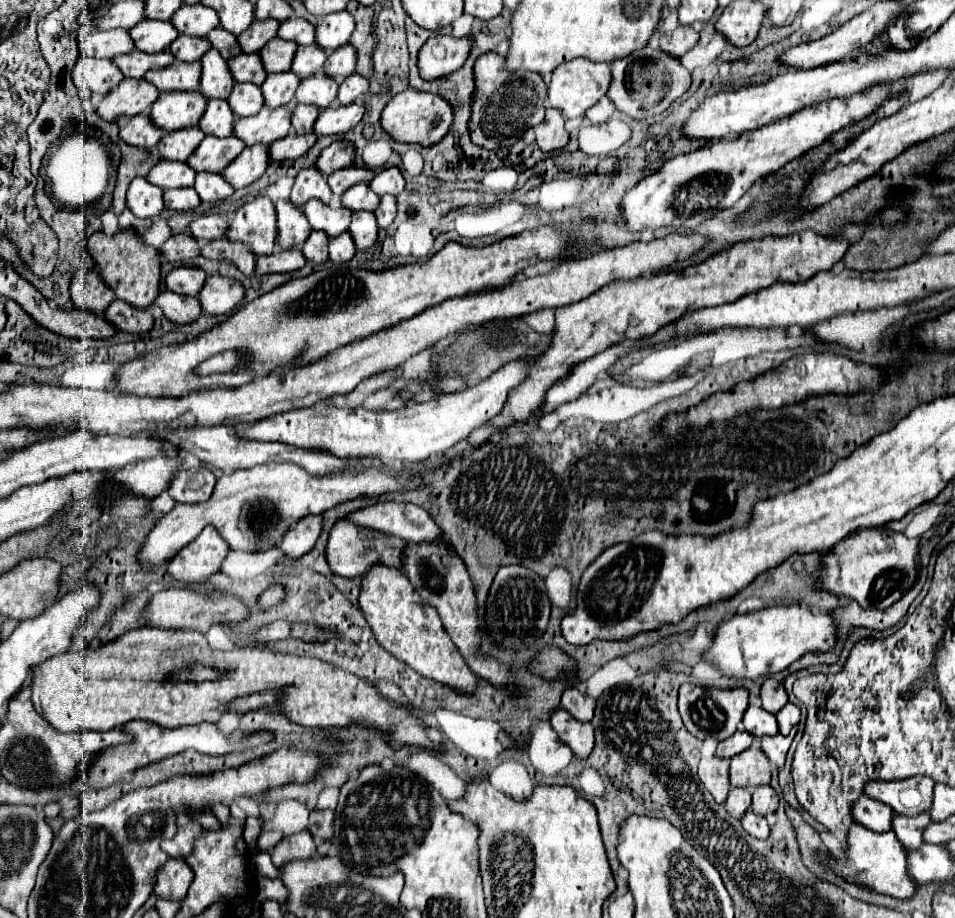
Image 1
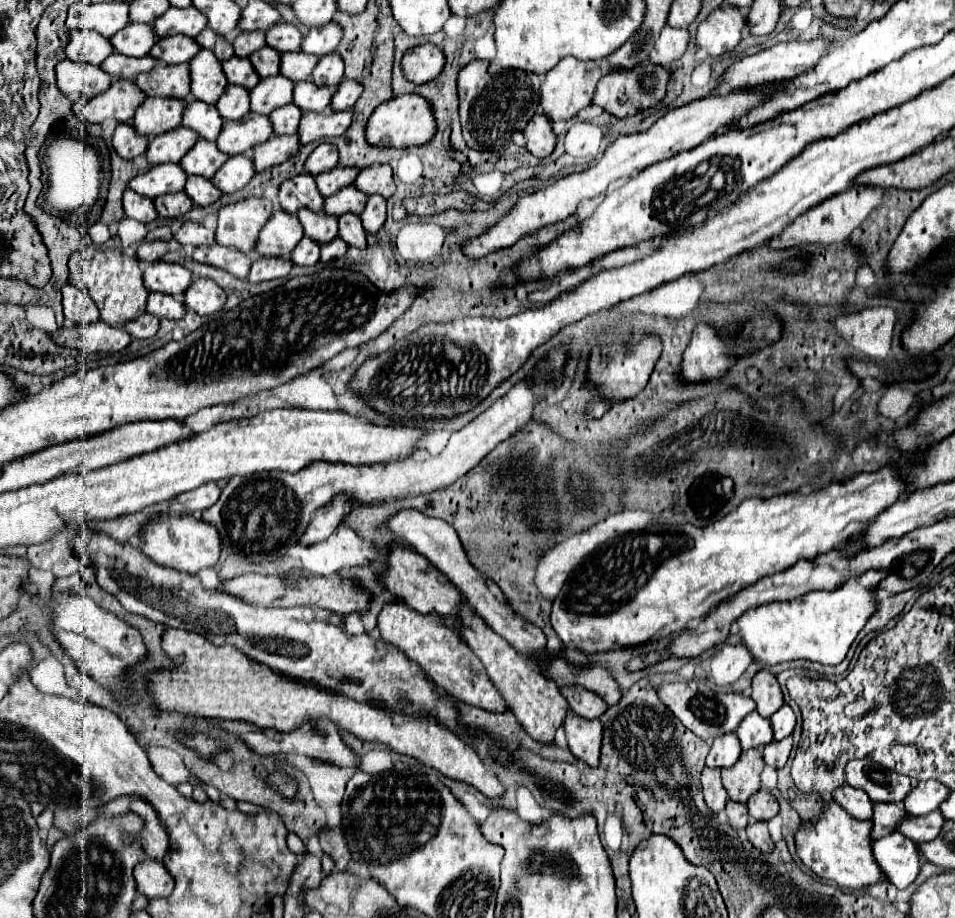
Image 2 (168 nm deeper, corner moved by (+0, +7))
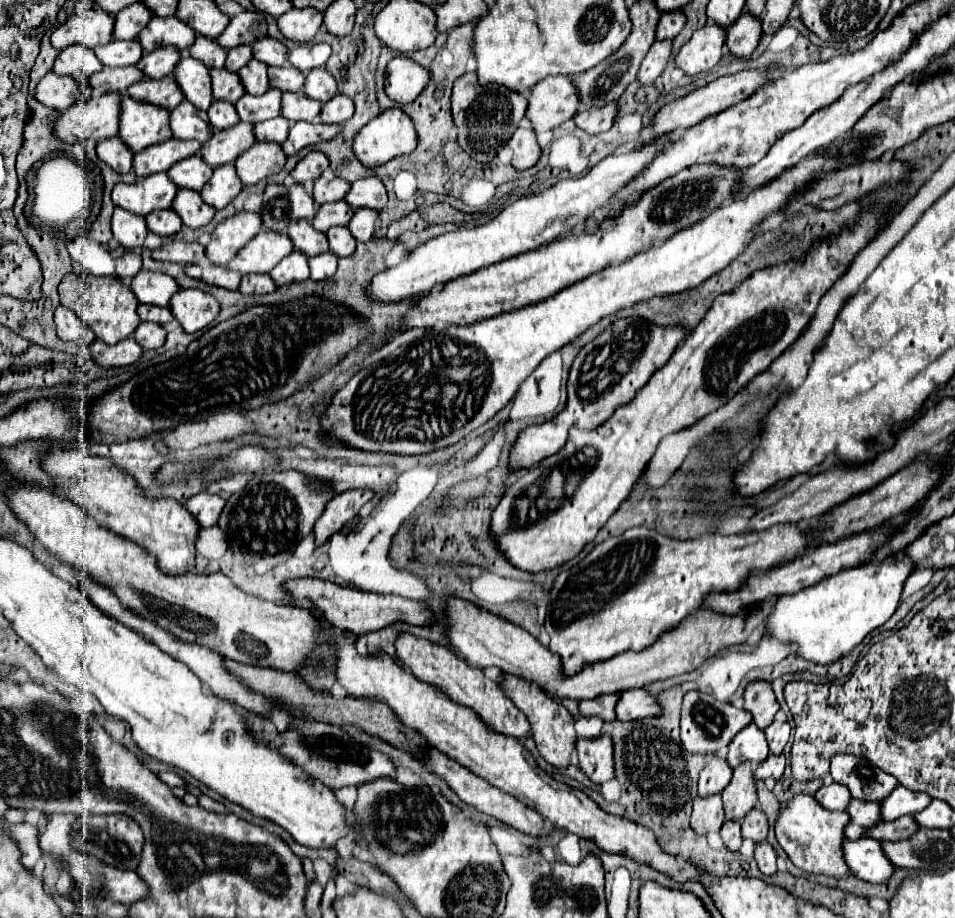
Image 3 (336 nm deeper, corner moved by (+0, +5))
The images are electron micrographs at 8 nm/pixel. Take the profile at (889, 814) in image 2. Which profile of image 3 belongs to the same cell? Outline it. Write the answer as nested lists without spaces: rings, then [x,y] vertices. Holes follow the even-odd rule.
[[[853,799],[847,807],[847,813],[851,815],[849,827],[845,829],[847,839],[861,839],[867,835],[869,829],[873,829],[877,823],[881,823],[881,805],[871,801],[857,801]]]

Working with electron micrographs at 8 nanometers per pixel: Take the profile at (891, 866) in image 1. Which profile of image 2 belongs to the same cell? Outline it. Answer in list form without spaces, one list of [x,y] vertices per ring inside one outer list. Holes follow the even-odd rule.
[[[835,801],[827,803],[821,815],[815,821],[803,821],[795,831],[797,855],[805,867],[817,873],[821,879],[835,881],[845,889],[865,889],[877,881],[883,881],[885,875],[877,869],[877,863],[871,853],[871,821],[859,821],[851,817]]]

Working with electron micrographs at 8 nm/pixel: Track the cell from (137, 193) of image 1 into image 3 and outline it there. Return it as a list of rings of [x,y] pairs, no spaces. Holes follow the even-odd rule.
[[[115,207],[113,213],[113,237],[119,241],[119,245],[127,249],[143,247],[147,235],[147,223],[143,215],[125,211],[121,207]]]

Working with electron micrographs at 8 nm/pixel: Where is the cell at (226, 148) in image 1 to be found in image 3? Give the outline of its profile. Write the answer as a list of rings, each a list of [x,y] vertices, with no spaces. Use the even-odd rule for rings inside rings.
[[[195,153],[189,159],[183,159],[181,163],[175,163],[167,171],[167,175],[169,175],[169,179],[179,189],[195,189],[195,191],[201,191],[201,187],[211,179],[213,167],[209,167],[201,159],[201,153]]]

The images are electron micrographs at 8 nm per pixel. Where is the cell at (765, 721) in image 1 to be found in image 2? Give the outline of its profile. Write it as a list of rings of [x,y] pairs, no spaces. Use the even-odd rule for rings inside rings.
[[[753,711],[737,727],[737,737],[739,737],[741,749],[747,751],[747,749],[755,749],[755,747],[761,747],[761,745],[767,745],[769,741],[773,741],[773,729],[771,729],[769,719],[761,717],[757,711]]]

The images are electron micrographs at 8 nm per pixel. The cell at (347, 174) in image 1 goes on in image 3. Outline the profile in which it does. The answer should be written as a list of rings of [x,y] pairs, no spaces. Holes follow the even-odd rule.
[[[319,177],[315,181],[315,187],[313,187],[313,199],[317,201],[317,205],[323,205],[323,203],[331,203],[331,201],[341,201],[347,191],[351,189],[351,183],[347,183],[345,179],[327,179],[327,177]]]

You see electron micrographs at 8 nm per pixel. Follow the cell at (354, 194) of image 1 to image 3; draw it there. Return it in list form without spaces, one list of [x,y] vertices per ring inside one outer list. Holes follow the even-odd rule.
[[[345,201],[325,203],[317,209],[317,215],[313,217],[313,227],[317,231],[327,231],[333,225],[347,225],[353,217],[353,207]]]

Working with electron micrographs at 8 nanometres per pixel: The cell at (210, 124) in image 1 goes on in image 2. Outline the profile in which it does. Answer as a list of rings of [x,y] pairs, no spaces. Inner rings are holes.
[[[195,99],[195,101],[189,101],[185,105],[181,125],[185,125],[187,129],[197,131],[199,137],[203,137],[207,141],[215,141],[217,133],[221,133],[223,119],[217,115],[215,105],[205,105],[203,101]]]

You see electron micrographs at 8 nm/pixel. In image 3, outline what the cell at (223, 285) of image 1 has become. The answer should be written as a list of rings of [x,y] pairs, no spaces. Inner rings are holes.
[[[181,289],[171,299],[171,311],[187,333],[211,325],[219,309],[219,301],[203,289]]]

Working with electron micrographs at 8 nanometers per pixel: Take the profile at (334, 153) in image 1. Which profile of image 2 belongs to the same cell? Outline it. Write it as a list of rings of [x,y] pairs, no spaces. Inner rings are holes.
[[[321,143],[305,161],[305,171],[311,173],[313,177],[329,171],[337,165],[337,147],[331,143]]]

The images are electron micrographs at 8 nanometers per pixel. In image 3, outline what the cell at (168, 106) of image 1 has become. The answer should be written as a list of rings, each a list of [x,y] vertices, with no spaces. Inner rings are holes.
[[[125,93],[125,99],[121,101],[121,127],[119,137],[137,153],[149,145],[163,143],[173,137],[169,127],[169,109],[129,99]]]

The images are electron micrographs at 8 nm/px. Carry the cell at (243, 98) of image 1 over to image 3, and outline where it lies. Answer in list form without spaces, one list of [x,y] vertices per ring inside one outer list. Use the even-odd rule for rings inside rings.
[[[215,99],[209,107],[209,123],[221,131],[221,129],[227,129],[227,127],[233,127],[235,123],[239,123],[239,115],[237,115],[237,109],[233,103],[225,101],[225,99]]]

